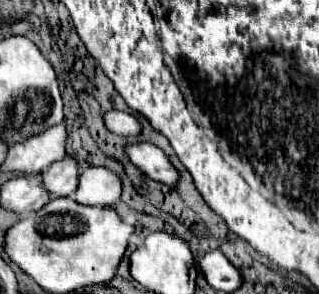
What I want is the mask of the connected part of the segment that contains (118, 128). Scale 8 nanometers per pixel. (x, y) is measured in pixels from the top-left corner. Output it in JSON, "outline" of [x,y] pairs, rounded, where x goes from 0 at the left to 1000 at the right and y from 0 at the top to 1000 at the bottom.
{"outline":[[[339,378],[339,384],[326,384],[326,425],[332,425],[332,439],[345,439],[364,459],[389,459],[389,466],[439,459],[433,405],[408,384],[395,384],[395,378]]]}

